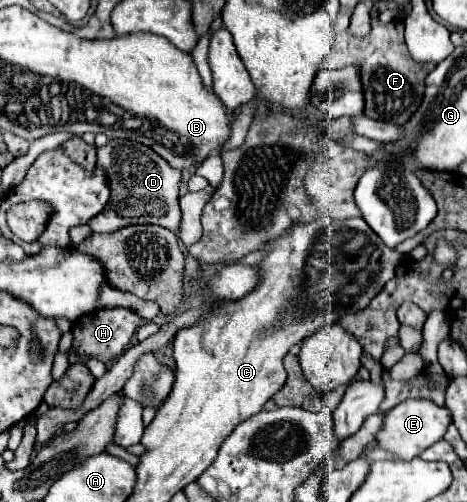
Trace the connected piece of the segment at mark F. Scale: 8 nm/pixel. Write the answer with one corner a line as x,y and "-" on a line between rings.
371,17
371,31
365,37
355,37
349,31
337,35
337,43
333,49
333,57
327,57
321,67
325,69
343,69
347,65
355,65
359,69
363,97
365,97
365,115
377,121
403,125
413,111
417,111
423,95
423,83
435,63
417,63
411,59
405,39
403,39
403,23
389,21
387,25
379,21
379,17

